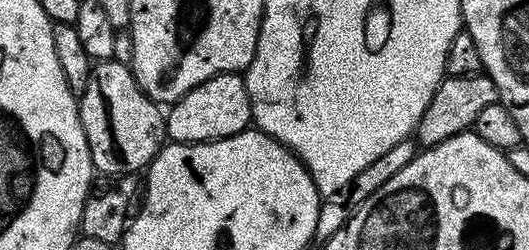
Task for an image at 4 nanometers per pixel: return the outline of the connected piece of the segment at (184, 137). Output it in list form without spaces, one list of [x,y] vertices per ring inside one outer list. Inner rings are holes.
[[[241,73],[217,74],[204,80],[204,84],[192,88],[192,92],[169,107],[165,120],[166,137],[170,142],[215,142],[231,138],[252,122],[245,77]]]

